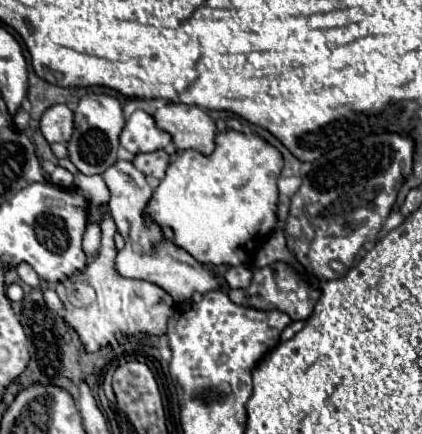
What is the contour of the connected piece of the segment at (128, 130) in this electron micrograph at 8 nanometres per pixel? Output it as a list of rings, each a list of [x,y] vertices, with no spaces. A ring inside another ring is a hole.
[[[134,111],[120,135],[122,147],[134,155],[140,151],[148,153],[148,151],[164,149],[170,141],[172,141],[172,135],[168,131],[162,131],[154,123],[154,117],[148,115],[146,111]]]

